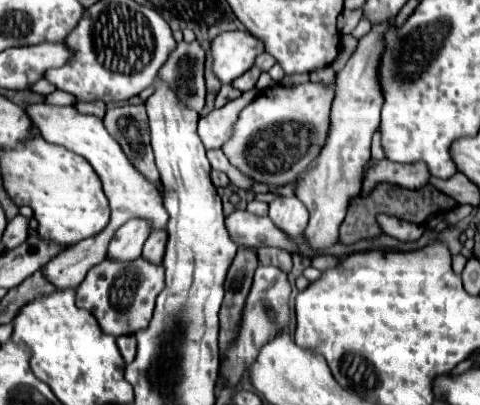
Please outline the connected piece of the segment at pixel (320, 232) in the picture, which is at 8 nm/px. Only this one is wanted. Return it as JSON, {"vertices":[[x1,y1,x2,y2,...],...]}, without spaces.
{"vertices":[[391,22,373,24,371,32,359,40,357,50,347,60,345,68,337,74,337,94,331,108,331,132,323,146,317,166,297,178,295,196,309,210,309,224,305,240,313,250,325,250,339,240,339,226,347,212,347,202,361,192,363,166,371,158,371,136,379,126,383,106,383,90,379,84,379,60,383,58,385,32]]}

